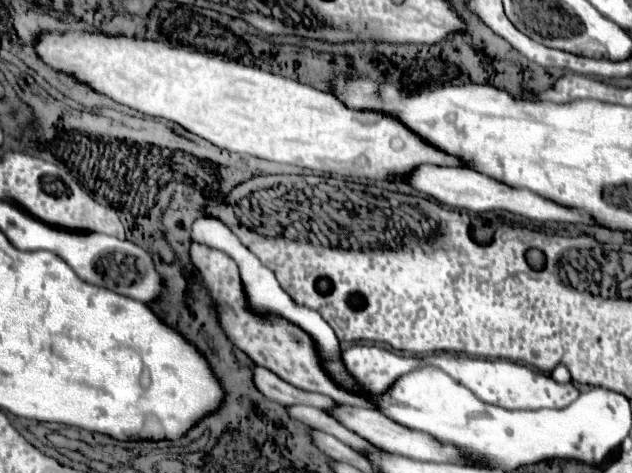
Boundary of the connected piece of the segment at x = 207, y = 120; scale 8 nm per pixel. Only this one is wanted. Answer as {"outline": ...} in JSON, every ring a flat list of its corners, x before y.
{"outline":[[42,30,36,38,36,54,52,70,78,78,82,82,96,82,94,90,106,94,114,102,132,102,138,106,140,112,176,122,185,130,230,152,250,154,272,162,294,164,342,176,368,176,372,180,386,180,390,176,406,174,416,164,424,162,438,166,462,166,460,160,428,146,426,142,422,142,422,138,412,134,406,126,402,126,398,120,390,116,348,110,330,92,322,92,300,82,282,78,278,74,270,74,260,68,244,65,222,54,198,50,192,52,186,48,170,46,168,42,84,30]]}

